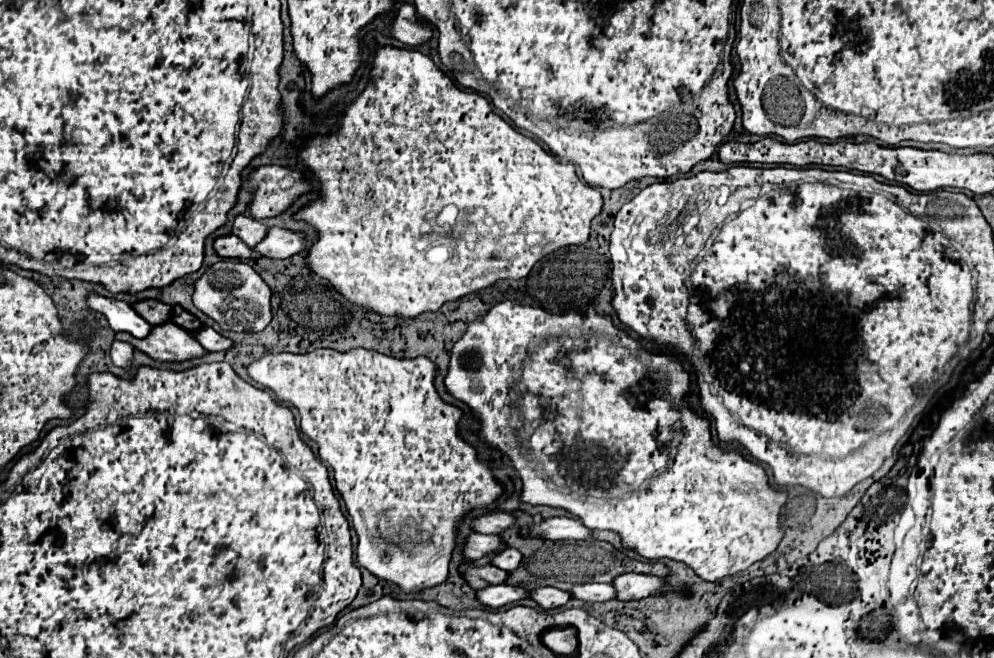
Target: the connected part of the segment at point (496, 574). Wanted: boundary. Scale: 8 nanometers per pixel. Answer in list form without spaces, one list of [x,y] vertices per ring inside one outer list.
[[[492,564],[488,566],[462,566],[460,572],[464,574],[464,578],[468,580],[470,586],[474,586],[476,590],[482,590],[482,588],[488,588],[492,584],[504,584],[510,576],[510,572],[504,572]]]

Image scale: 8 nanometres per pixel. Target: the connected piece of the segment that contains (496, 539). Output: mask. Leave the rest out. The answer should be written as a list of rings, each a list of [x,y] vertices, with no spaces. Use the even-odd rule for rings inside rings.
[[[470,534],[466,548],[464,548],[464,556],[470,560],[478,560],[484,558],[488,554],[496,554],[498,550],[502,550],[506,546],[506,542],[500,536],[488,536],[488,534]]]

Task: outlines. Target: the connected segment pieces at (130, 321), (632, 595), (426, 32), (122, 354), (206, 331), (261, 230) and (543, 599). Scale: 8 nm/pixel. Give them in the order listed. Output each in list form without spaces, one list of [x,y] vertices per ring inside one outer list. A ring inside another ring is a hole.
[[[92,290],[92,292],[88,292],[88,296],[86,296],[86,304],[88,304],[92,310],[104,314],[106,320],[108,320],[108,324],[110,324],[110,328],[112,328],[114,332],[122,330],[122,332],[130,332],[130,334],[136,336],[136,338],[144,338],[144,336],[148,336],[148,332],[150,332],[150,328],[152,328],[152,326],[150,326],[142,316],[138,316],[138,314],[134,312],[134,308],[132,308],[130,304],[126,304],[124,300],[100,296],[98,292]]]
[[[622,574],[614,580],[614,586],[618,600],[640,600],[652,594],[662,594],[668,588],[668,582],[648,574]]]
[[[400,4],[394,20],[388,26],[388,34],[406,46],[418,46],[430,38],[430,28],[416,22],[416,10],[412,4]]]
[[[114,340],[112,342],[112,348],[110,348],[110,358],[112,358],[112,362],[116,366],[128,368],[130,366],[130,358],[132,358],[132,346],[128,342]]]
[[[208,326],[196,330],[196,334],[192,334],[192,336],[194,336],[194,338],[202,344],[202,348],[208,350],[208,352],[214,352],[214,350],[228,350],[228,348],[232,346],[232,340],[224,338],[222,334],[218,334],[214,328],[208,328]]]
[[[242,214],[236,216],[234,222],[232,222],[232,234],[240,236],[240,240],[248,246],[256,246],[264,238],[266,230],[268,228],[262,222],[258,222],[250,216],[242,216]]]
[[[538,588],[538,590],[530,592],[530,598],[536,600],[542,608],[552,610],[552,608],[560,608],[566,602],[570,602],[572,594],[564,592],[564,590],[558,590],[558,588]]]

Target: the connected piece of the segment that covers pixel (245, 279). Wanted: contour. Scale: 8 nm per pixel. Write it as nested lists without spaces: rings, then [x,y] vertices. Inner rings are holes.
[[[220,260],[212,264],[194,284],[194,306],[206,316],[216,320],[222,330],[234,332],[260,332],[272,320],[270,314],[270,288],[242,260]]]

